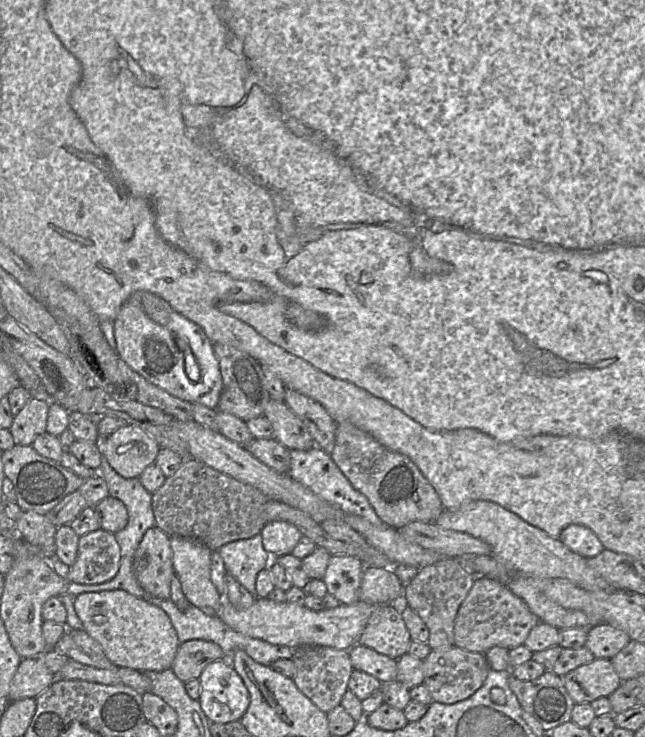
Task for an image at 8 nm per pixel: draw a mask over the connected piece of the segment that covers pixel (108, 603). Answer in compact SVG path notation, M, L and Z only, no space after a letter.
M122 589L81 593L75 597L74 607L84 630L100 644L114 666L140 672L171 668L180 641L169 616L160 607Z

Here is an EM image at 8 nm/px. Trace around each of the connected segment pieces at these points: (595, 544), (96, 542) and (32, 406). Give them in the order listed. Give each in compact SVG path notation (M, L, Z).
M571 524L564 528L559 540L571 551L584 558L595 557L604 550L603 544L595 533L578 524Z
M96 530L80 536L77 557L69 569L68 582L101 584L111 580L119 571L120 546L115 535Z
M33 396L14 416L9 428L16 445L30 446L34 439L46 432L49 401L42 396Z

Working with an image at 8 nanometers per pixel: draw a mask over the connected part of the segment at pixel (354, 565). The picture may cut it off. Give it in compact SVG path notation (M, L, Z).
M331 556L323 581L327 593L343 605L359 601L359 589L364 571L363 563L352 556Z

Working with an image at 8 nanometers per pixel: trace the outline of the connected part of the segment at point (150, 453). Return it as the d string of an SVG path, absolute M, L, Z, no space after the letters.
M135 424L125 425L100 441L101 454L120 476L127 479L140 477L147 467L155 464L160 448L147 432Z

